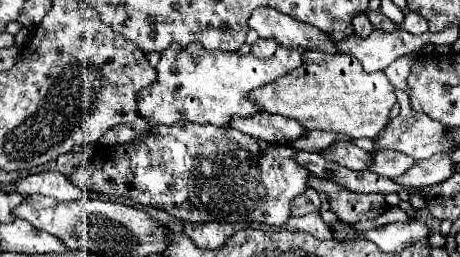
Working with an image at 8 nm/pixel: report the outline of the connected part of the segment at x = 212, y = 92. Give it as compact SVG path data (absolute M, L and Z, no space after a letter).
M171 44L167 50L161 52L155 84L137 94L139 114L167 126L181 118L197 124L207 122L211 126L229 126L233 116L249 118L263 112L257 104L253 104L249 94L263 84L271 84L277 76L283 76L287 68L297 68L305 52L307 48L301 46L279 46L271 58L259 60L253 54L237 56L237 52L209 52L201 44L193 44L187 48Z

